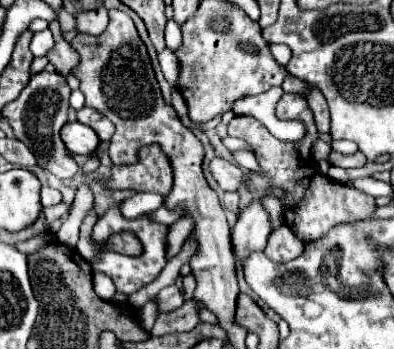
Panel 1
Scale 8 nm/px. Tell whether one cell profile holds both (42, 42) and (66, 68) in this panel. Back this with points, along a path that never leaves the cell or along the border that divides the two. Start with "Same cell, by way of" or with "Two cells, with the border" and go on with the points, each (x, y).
Two cells, with the border (47, 57), (48, 52), (54, 47), (55, 44), (52, 31), (48, 28)

